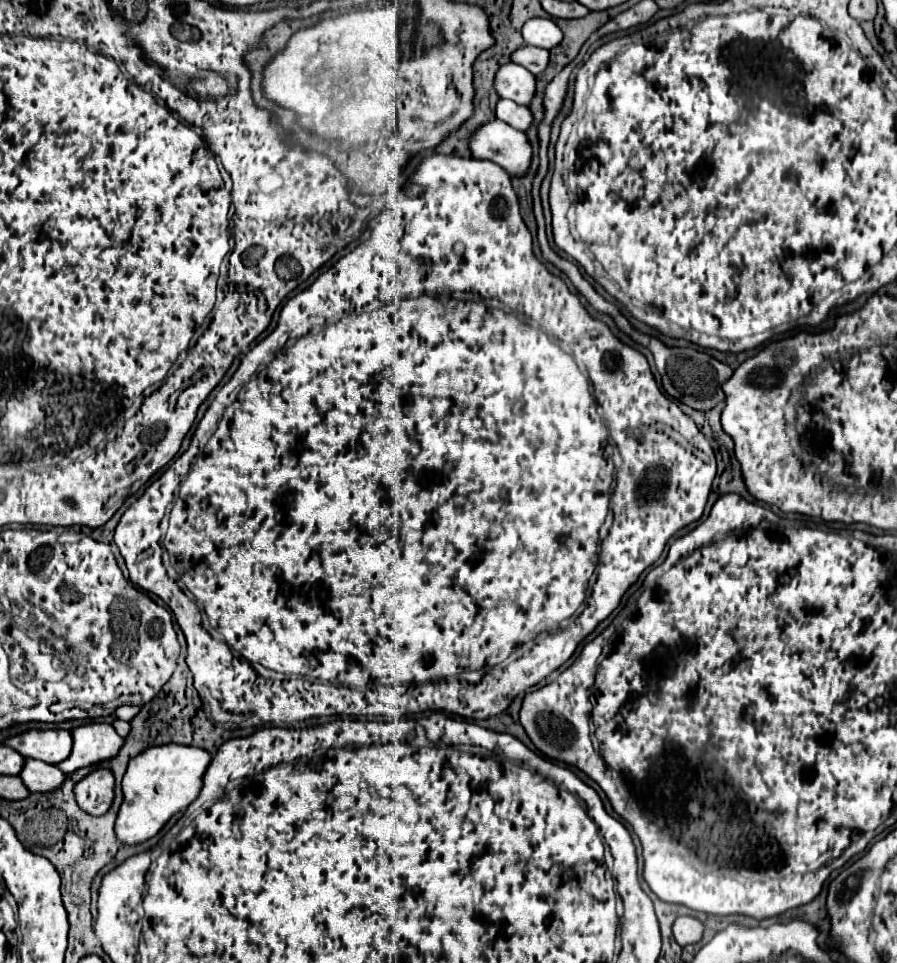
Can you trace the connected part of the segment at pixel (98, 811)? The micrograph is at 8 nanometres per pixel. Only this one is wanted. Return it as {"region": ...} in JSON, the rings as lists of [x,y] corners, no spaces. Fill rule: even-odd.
{"region":[[[96,769],[74,785],[76,803],[90,815],[102,815],[108,811],[114,799],[114,777],[110,769]]]}

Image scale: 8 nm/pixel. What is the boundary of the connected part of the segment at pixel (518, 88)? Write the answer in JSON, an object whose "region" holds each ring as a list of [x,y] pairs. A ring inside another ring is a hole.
{"region":[[[506,63],[496,71],[494,89],[504,99],[512,99],[518,105],[528,105],[534,97],[536,83],[528,69],[522,69],[522,65],[516,63]]]}

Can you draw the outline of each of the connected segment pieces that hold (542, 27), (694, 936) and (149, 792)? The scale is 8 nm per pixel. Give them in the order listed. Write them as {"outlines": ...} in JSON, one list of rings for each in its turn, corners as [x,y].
{"outlines":[[[[534,17],[524,23],[522,37],[524,37],[526,45],[552,49],[554,45],[558,45],[562,41],[562,31],[558,29],[558,25],[552,19]]],[[[678,917],[672,925],[672,933],[674,933],[674,939],[678,945],[686,947],[690,943],[698,943],[702,939],[702,923],[694,917]]],[[[182,743],[154,745],[132,757],[122,779],[124,801],[116,817],[118,841],[128,845],[142,843],[154,837],[174,813],[186,809],[198,797],[210,759],[212,755],[206,749]]]]}

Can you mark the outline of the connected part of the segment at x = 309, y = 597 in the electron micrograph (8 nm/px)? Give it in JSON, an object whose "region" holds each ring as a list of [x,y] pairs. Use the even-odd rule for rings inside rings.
{"region":[[[434,153],[434,155],[428,155],[428,157],[424,157],[424,159],[422,159],[422,163],[420,163],[420,165],[418,165],[418,169],[416,169],[416,171],[414,171],[414,175],[412,175],[412,179],[410,179],[410,183],[408,183],[408,187],[406,187],[406,191],[404,191],[404,199],[402,199],[402,201],[400,201],[400,205],[398,205],[398,207],[396,207],[396,209],[394,209],[394,211],[390,211],[390,209],[386,209],[386,211],[382,211],[382,213],[380,213],[380,215],[378,215],[378,217],[374,217],[374,219],[370,219],[370,223],[368,223],[368,229],[370,229],[370,237],[368,237],[368,239],[366,239],[366,241],[364,241],[364,243],[360,243],[360,245],[358,245],[358,247],[354,247],[354,249],[352,249],[352,251],[350,251],[350,253],[348,253],[348,255],[344,255],[344,257],[340,257],[340,259],[338,259],[338,261],[336,261],[336,263],[334,263],[334,265],[332,265],[332,267],[330,267],[330,269],[328,269],[328,271],[324,271],[324,273],[322,273],[322,275],[320,275],[320,277],[318,277],[318,279],[316,279],[316,281],[314,281],[314,283],[312,283],[312,285],[310,285],[310,287],[308,287],[308,289],[304,289],[304,291],[302,291],[302,293],[298,293],[298,295],[296,295],[296,297],[292,297],[292,299],[290,299],[290,301],[288,301],[288,303],[286,303],[286,305],[284,305],[284,307],[282,307],[282,313],[280,313],[280,319],[278,319],[278,325],[276,325],[276,329],[274,329],[274,331],[272,331],[272,333],[270,333],[270,335],[268,335],[268,337],[266,337],[266,339],[264,339],[264,341],[262,341],[262,343],[258,343],[258,345],[254,345],[254,346],[252,346],[252,347],[251,347],[251,348],[250,348],[250,350],[249,350],[249,351],[248,351],[248,352],[247,352],[247,353],[246,353],[246,354],[245,354],[245,355],[244,355],[244,356],[243,356],[243,358],[242,358],[242,359],[241,359],[241,362],[240,362],[240,365],[239,365],[239,367],[238,367],[238,369],[237,369],[237,370],[236,370],[236,372],[235,372],[235,373],[234,373],[234,374],[233,374],[233,376],[232,376],[232,377],[231,377],[231,379],[230,379],[230,380],[229,380],[229,381],[228,381],[228,383],[226,383],[226,384],[225,384],[225,385],[224,385],[224,386],[223,386],[223,387],[222,387],[222,389],[220,389],[220,390],[219,390],[219,392],[217,392],[217,394],[216,394],[216,396],[215,396],[215,398],[214,398],[214,400],[213,400],[213,401],[212,401],[212,402],[211,402],[211,404],[210,404],[210,406],[209,406],[209,408],[208,408],[208,409],[207,409],[207,411],[206,411],[206,413],[205,413],[205,415],[204,415],[204,417],[203,417],[203,418],[202,418],[202,419],[201,419],[201,421],[200,421],[200,422],[199,422],[199,424],[198,424],[198,425],[197,425],[197,428],[196,428],[196,431],[195,431],[195,433],[194,433],[194,435],[193,435],[193,437],[192,437],[192,439],[191,439],[191,443],[190,443],[190,446],[189,446],[189,448],[188,448],[188,449],[187,449],[187,450],[186,450],[186,451],[185,451],[185,452],[184,452],[184,453],[183,453],[183,454],[182,454],[182,455],[180,455],[180,457],[178,457],[178,458],[177,458],[177,459],[176,459],[176,460],[175,460],[175,461],[174,461],[174,463],[172,463],[172,465],[170,465],[170,467],[168,467],[168,469],[166,469],[166,471],[164,471],[164,473],[162,473],[162,475],[160,475],[160,477],[158,477],[158,479],[156,479],[156,481],[154,481],[154,483],[152,483],[152,485],[150,485],[150,487],[148,487],[148,489],[146,489],[146,491],[144,491],[144,495],[142,495],[142,497],[138,497],[138,501],[134,501],[134,503],[132,503],[132,505],[130,505],[130,507],[128,507],[128,509],[126,509],[126,511],[124,511],[124,515],[122,515],[122,519],[120,519],[120,523],[118,523],[118,527],[116,527],[116,533],[114,533],[114,541],[116,541],[116,545],[118,545],[118,549],[120,549],[120,553],[122,553],[122,557],[124,557],[124,559],[126,559],[126,567],[128,567],[128,573],[130,573],[130,581],[132,581],[132,583],[134,583],[134,585],[138,585],[138,587],[142,587],[142,589],[144,589],[144,591],[148,591],[148,593],[154,593],[154,595],[158,595],[158,597],[160,597],[160,599],[162,599],[162,601],[164,601],[164,603],[166,603],[166,605],[168,605],[168,607],[170,607],[170,609],[172,609],[172,613],[174,613],[174,615],[176,615],[176,621],[178,621],[178,623],[180,623],[180,629],[182,629],[182,631],[184,631],[184,635],[186,635],[186,643],[188,643],[188,657],[186,657],[186,663],[188,663],[188,667],[190,667],[190,671],[192,671],[192,675],[194,675],[194,687],[196,687],[196,689],[198,689],[198,691],[200,691],[200,689],[204,689],[204,687],[206,687],[206,689],[210,689],[210,693],[212,693],[212,697],[216,697],[216,699],[218,699],[218,701],[220,701],[220,705],[222,705],[222,707],[224,707],[224,709],[226,709],[226,711],[234,711],[234,713],[252,713],[252,717],[250,717],[250,719],[248,719],[248,721],[244,721],[244,727],[248,727],[248,725],[254,725],[254,727],[262,727],[262,725],[282,725],[282,723],[284,723],[284,725],[298,725],[298,723],[302,723],[302,721],[306,721],[306,719],[312,719],[312,717],[322,717],[322,715],[350,715],[350,717],[358,717],[358,715],[386,715],[386,717],[392,717],[392,719],[400,719],[400,717],[404,717],[404,715],[406,715],[406,713],[420,713],[420,711],[426,711],[426,709],[430,709],[430,711],[448,711],[448,713],[456,713],[456,715],[460,715],[460,717],[466,717],[466,719],[472,719],[472,721],[480,721],[480,719],[488,719],[488,717],[494,717],[494,715],[498,715],[498,713],[502,713],[502,711],[506,711],[506,707],[508,707],[508,705],[510,705],[510,701],[512,701],[512,699],[514,699],[514,697],[516,697],[516,695],[518,695],[518,693],[522,693],[522,691],[526,691],[526,689],[528,689],[528,687],[532,687],[532,685],[536,685],[536,683],[540,683],[540,681],[542,681],[542,679],[544,679],[544,677],[548,677],[548,675],[550,675],[550,673],[552,673],[552,671],[554,671],[554,669],[558,669],[558,667],[560,667],[560,665],[562,665],[562,663],[564,663],[564,661],[566,661],[566,659],[570,659],[570,655],[572,655],[572,653],[574,653],[574,651],[576,651],[576,647],[578,647],[578,643],[580,643],[580,641],[582,641],[582,639],[584,639],[584,637],[586,637],[586,635],[590,635],[590,633],[592,633],[592,631],[594,631],[594,629],[596,629],[596,625],[598,625],[598,623],[600,623],[600,621],[604,621],[604,619],[606,619],[606,617],[608,617],[608,615],[610,615],[610,613],[612,613],[612,611],[614,611],[614,609],[616,609],[616,607],[618,607],[618,603],[620,603],[620,599],[622,599],[622,595],[624,595],[624,593],[626,593],[626,589],[628,589],[628,587],[630,587],[630,585],[632,585],[632,583],[634,583],[634,581],[636,581],[636,579],[638,579],[638,577],[640,577],[640,573],[642,573],[642,571],[644,571],[644,569],[646,569],[646,567],[650,567],[650,565],[652,565],[652,563],[654,563],[654,561],[658,561],[658,557],[660,557],[660,555],[662,555],[662,551],[664,551],[664,545],[666,545],[666,541],[668,541],[668,539],[670,539],[670,537],[672,537],[672,535],[674,535],[674,533],[676,533],[676,531],[680,531],[680,529],[682,529],[682,527],[686,527],[686,525],[690,525],[690,523],[694,523],[694,521],[698,521],[698,519],[700,519],[700,517],[702,517],[702,513],[704,513],[704,507],[706,507],[706,501],[708,501],[708,495],[710,495],[710,487],[712,487],[712,479],[714,479],[714,475],[716,475],[716,459],[714,459],[714,451],[712,451],[712,447],[710,447],[710,443],[708,443],[708,439],[706,439],[706,437],[704,437],[704,435],[702,435],[702,433],[700,433],[700,429],[698,429],[698,427],[696,427],[696,423],[694,423],[694,421],[692,421],[692,419],[690,419],[690,417],[688,417],[688,415],[684,415],[684,413],[682,413],[682,411],[680,411],[680,407],[678,407],[678,405],[676,405],[676,403],[672,403],[672,401],[670,401],[670,399],[666,399],[666,397],[664,397],[664,395],[662,395],[662,391],[660,391],[660,389],[658,389],[658,385],[656,385],[656,381],[654,381],[654,375],[652,375],[652,371],[650,371],[650,367],[648,367],[648,361],[646,361],[646,357],[644,357],[644,355],[642,355],[642,353],[640,353],[640,351],[636,351],[636,349],[630,349],[630,347],[626,347],[626,345],[622,345],[622,343],[620,343],[620,341],[618,341],[618,339],[616,339],[616,337],[614,337],[614,335],[612,335],[612,333],[610,333],[610,329],[608,329],[608,327],[606,327],[606,325],[604,325],[604,323],[602,323],[602,321],[596,321],[596,319],[592,319],[592,317],[590,317],[590,315],[588,315],[588,311],[586,311],[586,309],[584,309],[584,307],[582,307],[582,303],[580,303],[580,301],[578,301],[578,297],[576,297],[576,295],[574,295],[574,293],[570,293],[570,291],[568,291],[568,287],[566,287],[566,283],[564,283],[564,281],[562,281],[562,279],[558,279],[558,277],[554,277],[554,275],[552,275],[552,273],[548,273],[548,269],[546,269],[546,267],[544,267],[544,265],[542,265],[542,263],[540,263],[540,261],[538,261],[538,259],[536,259],[536,257],[534,257],[534,253],[532,253],[532,235],[530,235],[530,231],[528,231],[528,227],[526,227],[526,225],[524,225],[524,221],[522,221],[522,217],[520,217],[520,211],[518,211],[518,197],[516,197],[516,193],[514,193],[514,189],[512,189],[512,183],[510,183],[510,177],[508,177],[508,173],[506,173],[506,171],[504,171],[504,169],[502,169],[502,167],[498,167],[498,165],[494,165],[494,163],[492,163],[492,161],[482,161],[482,159],[466,159],[466,157],[456,157],[456,155],[442,155],[442,153]],[[436,287],[437,287],[437,294],[442,294],[442,293],[444,293],[444,294],[449,294],[449,293],[450,293],[450,294],[451,294],[451,293],[453,293],[453,292],[456,292],[456,291],[465,291],[465,292],[471,292],[471,293],[475,293],[475,299],[470,299],[470,300],[469,300],[469,301],[458,301],[458,299],[452,299],[452,297],[450,297],[450,295],[436,295],[436,293],[434,293],[434,289],[436,289]],[[180,481],[182,481],[182,483],[184,483],[184,485],[182,485],[182,487],[180,487],[180,493],[178,493],[178,499],[176,499],[176,503],[174,503],[174,507],[172,507],[172,513],[170,513],[170,527],[168,527],[168,533],[166,533],[166,539],[164,539],[164,547],[166,547],[166,551],[168,551],[168,555],[170,555],[170,561],[172,561],[172,565],[174,565],[174,569],[176,569],[176,571],[178,571],[178,575],[180,575],[180,579],[182,579],[182,581],[184,581],[184,583],[186,583],[186,587],[188,587],[188,591],[190,591],[190,593],[192,593],[192,595],[194,595],[194,597],[196,597],[196,603],[194,603],[194,601],[192,601],[192,599],[190,599],[190,597],[188,597],[188,595],[186,595],[186,593],[184,593],[184,591],[182,591],[182,589],[180,589],[180,587],[178,587],[178,584],[177,584],[177,582],[176,582],[176,581],[175,581],[175,580],[173,580],[173,579],[172,579],[172,577],[168,577],[168,573],[166,573],[166,569],[164,569],[164,563],[162,563],[162,545],[160,545],[160,519],[162,519],[162,517],[164,517],[164,513],[166,513],[166,507],[169,507],[169,506],[170,506],[170,504],[171,504],[171,503],[172,503],[172,501],[173,501],[173,499],[174,499],[174,494],[175,494],[175,491],[176,491],[176,487],[178,487],[178,485],[180,485]],[[596,565],[598,565],[598,575],[596,575],[596,581],[594,581],[594,585],[592,585],[592,593],[590,593],[590,597],[588,597],[588,599],[586,599],[586,591],[588,591],[588,581],[590,581],[590,575],[592,575],[592,573],[594,573],[594,569],[596,569]],[[584,599],[586,599],[586,607],[584,607],[584,611],[582,611],[582,613],[580,613],[580,615],[578,615],[578,617],[574,617],[574,623],[572,623],[572,625],[570,625],[570,627],[568,627],[568,629],[560,629],[560,621],[564,621],[564,619],[568,619],[568,617],[570,617],[570,615],[574,615],[574,613],[576,613],[576,609],[578,609],[578,607],[580,607],[580,605],[582,605],[582,603],[584,603]],[[196,605],[198,605],[198,607],[200,607],[200,609],[202,609],[202,611],[206,611],[206,615],[208,615],[208,619],[210,619],[210,625],[212,625],[212,627],[213,627],[213,628],[215,628],[215,629],[216,629],[216,630],[217,630],[217,631],[218,631],[218,632],[219,632],[219,633],[221,633],[221,634],[222,634],[222,635],[223,635],[223,636],[224,636],[224,639],[226,639],[226,641],[224,641],[224,643],[222,643],[222,641],[216,641],[216,639],[212,639],[212,635],[210,635],[210,633],[208,633],[208,631],[206,631],[206,629],[204,629],[204,627],[202,627],[202,619],[200,619],[200,611],[198,611],[198,607],[196,607]],[[526,641],[536,641],[536,643],[534,643],[534,647],[532,647],[532,649],[530,649],[530,651],[528,651],[528,653],[524,653],[524,655],[522,655],[522,657],[518,657],[518,659],[516,659],[516,661],[512,661],[512,663],[508,663],[508,665],[506,665],[506,667],[504,667],[504,669],[502,669],[502,667],[500,667],[500,663],[502,663],[502,661],[506,661],[506,659],[508,659],[508,655],[510,655],[510,653],[512,653],[512,651],[514,651],[514,649],[516,649],[516,647],[518,647],[518,645],[520,645],[520,643],[526,643]],[[228,645],[230,645],[230,647],[231,647],[231,648],[232,648],[232,649],[233,649],[233,650],[234,650],[234,651],[237,651],[237,652],[239,652],[239,653],[240,653],[240,654],[241,654],[241,655],[240,655],[240,657],[236,657],[236,655],[234,655],[234,653],[232,653],[232,651],[230,651],[230,647],[228,647]],[[252,663],[260,663],[260,665],[264,665],[264,667],[266,667],[266,669],[270,669],[270,671],[276,671],[276,673],[284,673],[284,675],[288,675],[288,679],[282,679],[282,681],[276,681],[276,679],[266,679],[266,677],[262,677],[262,675],[260,675],[260,673],[258,673],[258,671],[256,671],[256,669],[254,669],[254,667],[252,667]],[[472,671],[474,671],[474,673],[480,673],[480,679],[478,679],[478,681],[468,681],[468,679],[466,679],[466,673],[472,673]]]}

